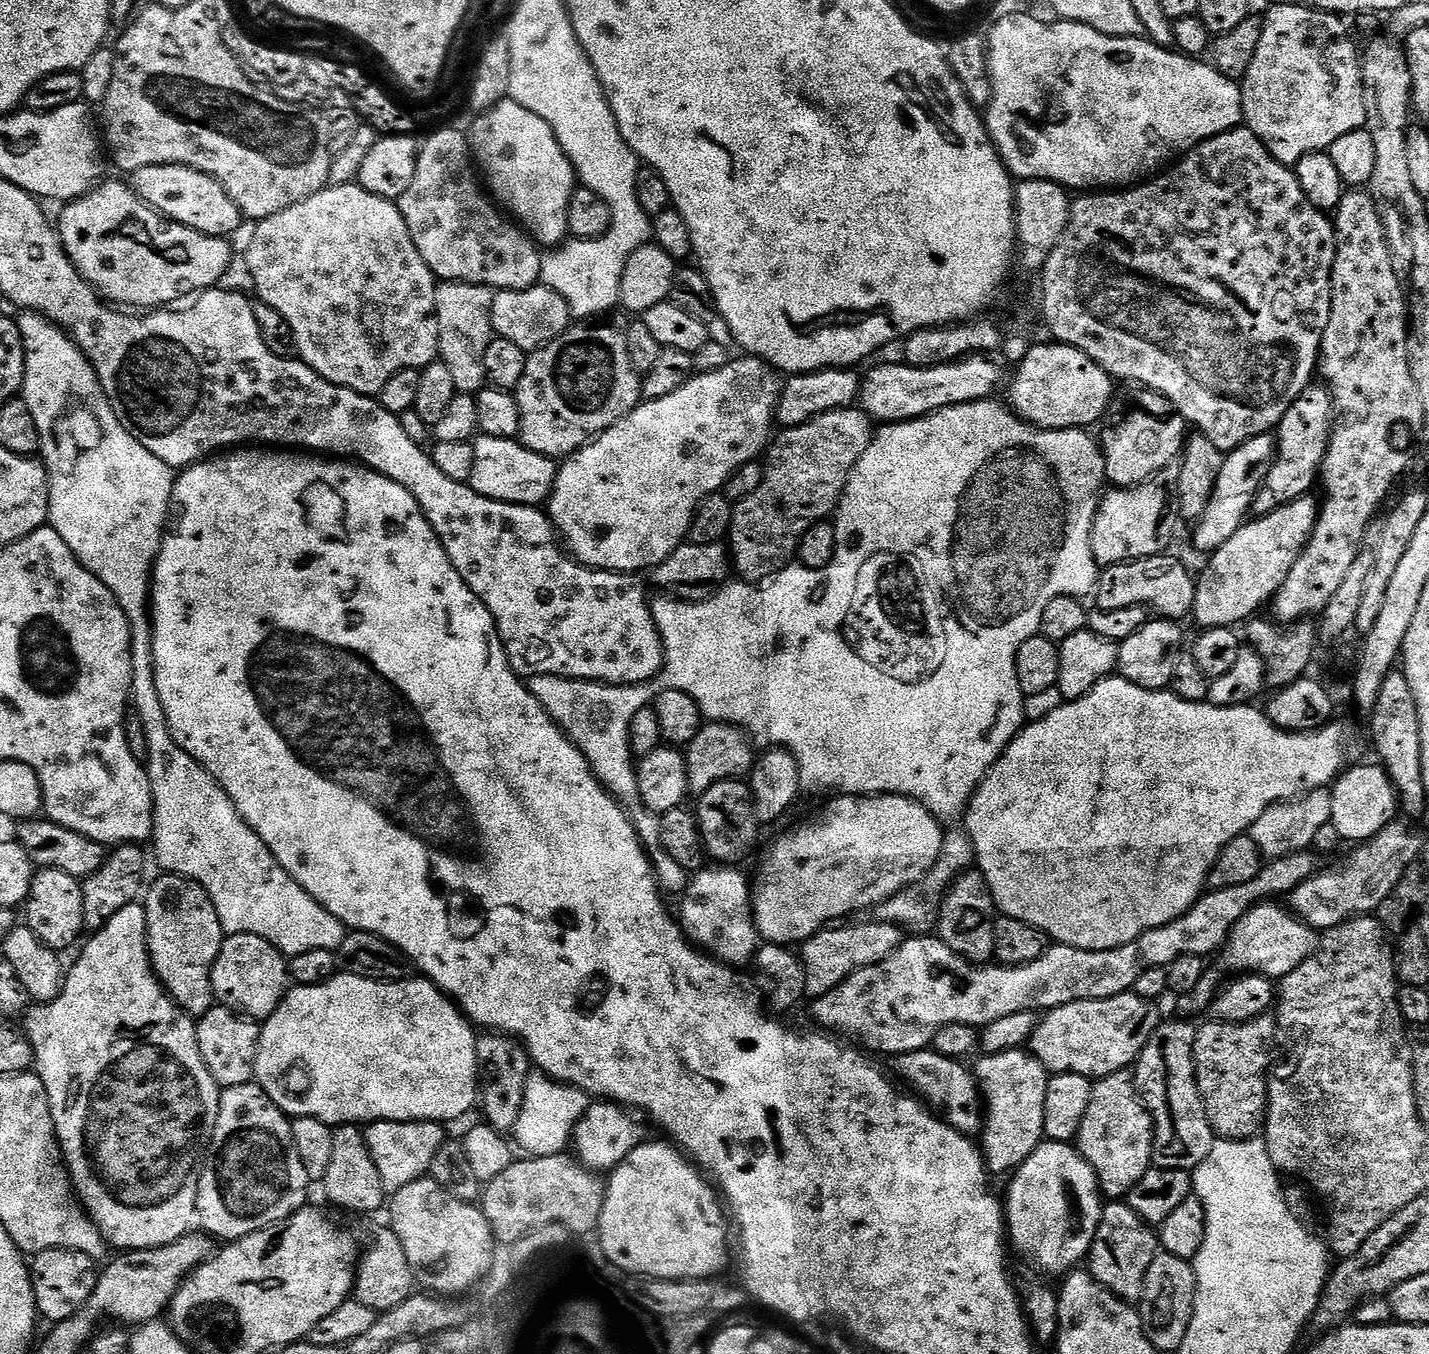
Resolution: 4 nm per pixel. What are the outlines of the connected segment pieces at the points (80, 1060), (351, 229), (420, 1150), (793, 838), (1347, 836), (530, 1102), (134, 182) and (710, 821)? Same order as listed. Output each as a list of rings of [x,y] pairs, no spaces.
[[[137,902],[134,904],[127,904],[122,906],[122,910],[118,910],[118,914],[114,914],[114,918],[110,918],[110,922],[106,922],[95,933],[96,936],[84,949],[80,952],[80,957],[72,964],[72,969],[67,969],[66,975],[63,977],[60,990],[50,1000],[45,1000],[39,1005],[40,1012],[36,1012],[32,1016],[32,1025],[27,1025],[26,1031],[28,1034],[28,1041],[32,1044],[33,1050],[36,1052],[36,1059],[34,1061],[34,1071],[37,1076],[42,1078],[42,1086],[46,1086],[46,1094],[50,1102],[50,1114],[54,1118],[54,1126],[56,1127],[56,1137],[60,1140],[60,1150],[64,1154],[64,1163],[68,1165],[68,1175],[72,1177],[73,1189],[84,1209],[93,1222],[96,1224],[96,1229],[100,1231],[100,1235],[104,1237],[109,1245],[112,1244],[116,1250],[123,1250],[124,1252],[137,1252],[138,1250],[146,1250],[147,1248],[161,1248],[170,1242],[174,1242],[178,1238],[182,1238],[190,1231],[194,1224],[194,1217],[196,1214],[196,1186],[194,1183],[194,1169],[196,1164],[196,1139],[200,1136],[200,1119],[209,1112],[213,1107],[214,1101],[218,1096],[218,1086],[214,1082],[214,1078],[210,1074],[210,1070],[206,1070],[206,1062],[202,1062],[202,1054],[198,1050],[198,1042],[196,1041],[196,1020],[189,1016],[187,1012],[181,1010],[178,1005],[168,997],[160,981],[156,979],[156,973],[152,971],[152,959],[148,956],[148,927],[146,926],[146,914],[144,913],[143,903]]]
[[[359,183],[325,186],[318,194],[259,221],[253,228],[244,260],[260,295],[259,303],[274,306],[290,322],[299,359],[323,380],[376,398],[398,370],[419,370],[439,357],[438,281],[422,254],[418,254],[414,238],[410,238],[399,203],[370,194]]]
[[[374,1120],[367,1125],[364,1137],[385,1189],[395,1190],[429,1175],[434,1154],[438,1154],[446,1139],[440,1128],[443,1127],[434,1120]]]
[[[885,792],[870,796],[836,794],[831,798],[833,800],[829,804],[822,805],[809,820],[804,820],[797,828],[792,828],[789,832],[782,833],[765,850],[764,857],[760,860],[760,869],[756,872],[756,880],[754,876],[752,911],[756,918],[756,931],[760,933],[767,943],[796,946],[803,941],[809,940],[814,933],[821,931],[825,926],[851,917],[848,916],[851,912],[860,912],[863,908],[873,907],[872,909],[875,909],[883,904],[885,900],[889,900],[891,896],[896,896],[911,886],[917,885],[914,883],[922,879],[923,876],[925,879],[931,873],[932,867],[940,861],[940,853],[944,850],[945,825],[937,820],[934,814],[930,814],[930,810],[926,810],[926,806],[922,806],[917,800],[912,800],[909,796],[902,796],[895,792]]]
[[[1379,763],[1360,764],[1357,768],[1349,767],[1340,773],[1331,785],[1332,793],[1332,818],[1331,823],[1338,830],[1341,841],[1356,840],[1352,842],[1363,842],[1373,840],[1385,826],[1393,823],[1398,816],[1398,797],[1396,787],[1392,785],[1392,780],[1388,773],[1384,771]]]
[[[543,1074],[529,1075],[522,1102],[522,1114],[514,1129],[515,1143],[525,1148],[528,1156],[559,1156],[569,1147],[576,1123],[588,1108],[589,1097],[579,1088],[562,1084]]]
[[[163,164],[162,166],[142,166],[142,170],[131,173],[130,187],[144,203],[167,220],[190,226],[207,236],[232,238],[240,228],[242,217],[234,198],[214,178],[190,166]]]
[[[743,779],[723,780],[710,790],[699,793],[700,800],[694,807],[694,815],[704,843],[704,851],[717,864],[739,865],[752,852],[762,825],[756,818],[756,808],[752,805],[752,789]]]

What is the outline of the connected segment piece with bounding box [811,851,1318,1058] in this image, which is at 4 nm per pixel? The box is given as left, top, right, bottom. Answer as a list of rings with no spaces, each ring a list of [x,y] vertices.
[[[1306,851],[1295,852],[1277,860],[1269,859],[1258,878],[1254,878],[1254,882],[1242,882],[1242,886],[1226,886],[1205,891],[1187,912],[1165,928],[1146,930],[1141,936],[1134,938],[1134,942],[1126,942],[1110,950],[1082,950],[1069,944],[1053,943],[1037,960],[1025,964],[976,963],[950,950],[950,946],[946,946],[946,942],[942,942],[939,935],[916,934],[913,935],[916,936],[913,940],[905,939],[900,943],[884,960],[858,969],[825,996],[815,997],[811,1001],[812,1016],[821,1024],[817,1024],[821,1029],[832,1034],[841,1032],[842,1035],[857,1040],[861,1044],[857,1045],[869,1053],[885,1052],[889,1058],[895,1058],[903,1052],[917,1052],[929,1047],[942,1026],[965,1024],[979,1030],[990,1022],[996,1022],[998,1018],[1006,1018],[1006,1014],[1018,1014],[1018,1010],[1036,1012],[1066,1006],[1070,1002],[1114,998],[1123,992],[1133,991],[1138,978],[1152,967],[1167,969],[1168,964],[1174,962],[1174,958],[1186,954],[1208,958],[1211,957],[1211,952],[1219,953],[1228,941],[1230,930],[1238,922],[1238,918],[1242,918],[1242,914],[1249,912],[1256,904],[1287,897],[1303,880],[1315,876],[1318,871],[1315,858],[1317,859],[1311,851]]]

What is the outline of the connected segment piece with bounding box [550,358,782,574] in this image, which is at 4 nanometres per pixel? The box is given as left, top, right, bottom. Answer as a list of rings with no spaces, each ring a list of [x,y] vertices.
[[[745,359],[745,364],[733,362],[722,366],[720,372],[705,372],[702,378],[693,378],[687,388],[674,390],[672,396],[658,398],[655,402],[641,403],[639,409],[632,413],[630,418],[619,420],[614,428],[599,437],[600,444],[589,442],[583,449],[576,453],[575,457],[567,461],[568,468],[561,467],[558,472],[558,483],[552,488],[550,497],[550,519],[553,525],[558,526],[558,532],[566,541],[571,555],[582,564],[594,568],[604,568],[607,572],[627,572],[629,574],[643,573],[643,568],[655,569],[670,553],[685,543],[691,530],[691,522],[695,517],[696,508],[708,495],[723,489],[724,483],[746,462],[757,459],[769,447],[773,439],[774,421],[776,418],[776,403],[780,397],[781,381],[776,381],[777,373],[770,370],[769,365],[755,359]]]

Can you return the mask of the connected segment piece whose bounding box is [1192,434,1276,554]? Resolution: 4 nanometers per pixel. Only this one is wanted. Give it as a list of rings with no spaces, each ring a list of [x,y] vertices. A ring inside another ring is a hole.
[[[1265,434],[1250,438],[1233,452],[1227,453],[1222,466],[1222,474],[1218,474],[1218,482],[1212,491],[1212,497],[1203,515],[1195,523],[1192,532],[1192,544],[1203,554],[1211,554],[1221,548],[1249,519],[1252,511],[1252,502],[1264,478],[1268,473],[1268,466],[1276,454],[1275,435]]]

